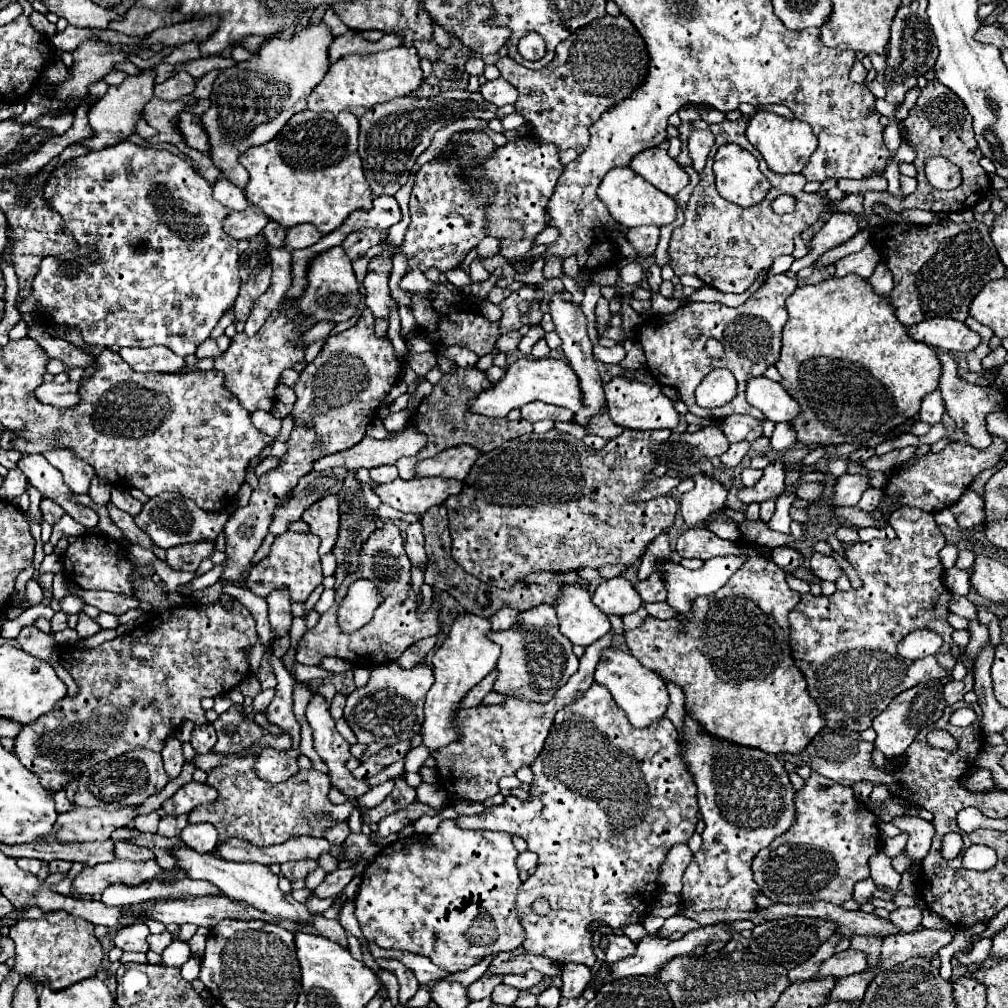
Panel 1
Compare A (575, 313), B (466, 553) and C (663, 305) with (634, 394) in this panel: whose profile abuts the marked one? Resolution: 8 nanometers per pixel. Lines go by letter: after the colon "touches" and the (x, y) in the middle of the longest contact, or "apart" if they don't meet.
A: touches (605, 396)
B: touches (648, 430)
C: apart

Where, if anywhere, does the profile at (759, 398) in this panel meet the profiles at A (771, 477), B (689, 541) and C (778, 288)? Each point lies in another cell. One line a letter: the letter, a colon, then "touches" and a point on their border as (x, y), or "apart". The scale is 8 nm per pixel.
A: apart
B: apart
C: touches (748, 401)

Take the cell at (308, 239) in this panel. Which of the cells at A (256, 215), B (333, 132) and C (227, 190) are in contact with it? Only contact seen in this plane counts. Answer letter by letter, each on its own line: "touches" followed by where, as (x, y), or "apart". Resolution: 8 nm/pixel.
A: apart
B: touches (308, 223)
C: apart

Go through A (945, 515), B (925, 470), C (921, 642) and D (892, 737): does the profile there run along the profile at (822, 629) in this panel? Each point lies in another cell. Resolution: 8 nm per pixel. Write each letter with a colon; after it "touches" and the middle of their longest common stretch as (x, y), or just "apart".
A: touches (936, 522)
B: touches (918, 508)
C: touches (921, 657)
D: touches (918, 683)

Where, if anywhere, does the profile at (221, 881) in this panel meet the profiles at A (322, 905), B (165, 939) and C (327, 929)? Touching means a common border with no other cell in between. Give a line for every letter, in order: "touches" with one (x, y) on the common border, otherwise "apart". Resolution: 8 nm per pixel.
A: touches (308, 909)
B: apart
C: touches (311, 927)

